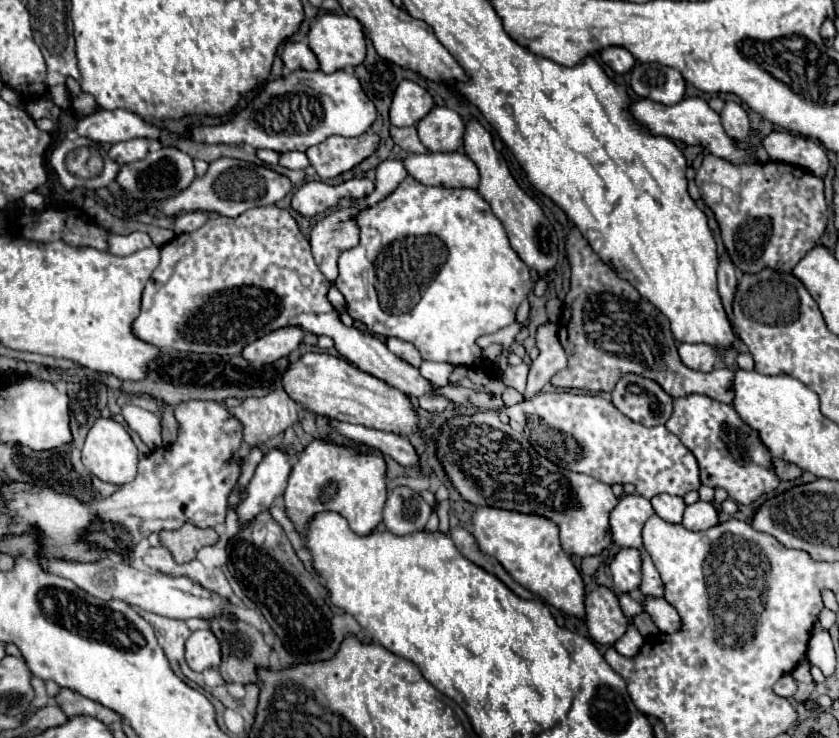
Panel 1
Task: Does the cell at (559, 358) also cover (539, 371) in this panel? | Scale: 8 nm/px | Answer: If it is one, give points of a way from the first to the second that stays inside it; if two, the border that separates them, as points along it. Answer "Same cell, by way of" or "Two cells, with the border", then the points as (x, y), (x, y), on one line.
Same cell, by way of (550, 367)

